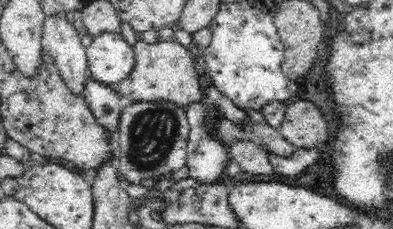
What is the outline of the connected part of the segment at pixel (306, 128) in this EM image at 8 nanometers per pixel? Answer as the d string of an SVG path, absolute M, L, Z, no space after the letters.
M308 101L289 104L280 123L280 135L296 151L316 149L318 144L324 144L330 138L324 115Z

